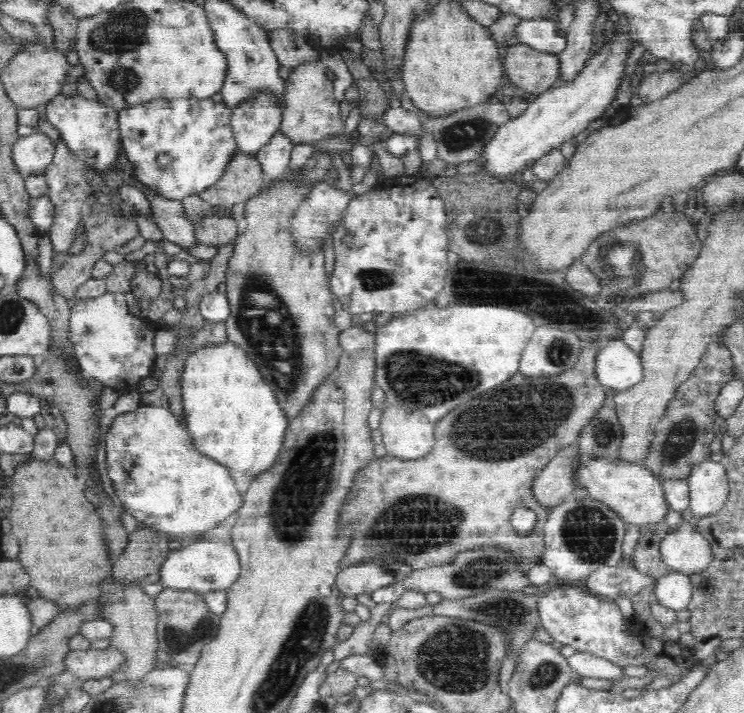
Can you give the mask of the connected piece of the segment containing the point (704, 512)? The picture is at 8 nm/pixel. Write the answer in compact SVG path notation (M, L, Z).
M710 458L699 461L692 466L687 480L689 508L693 515L705 517L721 510L726 500L726 494L728 494L728 483L726 482L726 471L723 462L714 462Z

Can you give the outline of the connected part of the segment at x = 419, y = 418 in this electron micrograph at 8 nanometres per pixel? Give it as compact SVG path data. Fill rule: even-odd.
M390 405L382 415L379 429L388 455L406 460L426 456L435 444L435 422L420 411Z

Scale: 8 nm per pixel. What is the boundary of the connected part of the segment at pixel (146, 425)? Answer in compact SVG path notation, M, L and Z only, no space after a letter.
M141 404L134 410L116 416L104 442L106 474L116 498L138 526L146 531L154 531L168 540L186 542L206 535L208 529L221 524L243 505L244 497L240 495L228 469L194 448L185 426L167 406Z

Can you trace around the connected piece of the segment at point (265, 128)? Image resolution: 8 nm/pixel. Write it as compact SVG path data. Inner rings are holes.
M260 96L253 103L244 103L233 110L231 125L238 152L254 157L279 131L282 113L278 111L278 107L270 103L270 100L269 96Z

